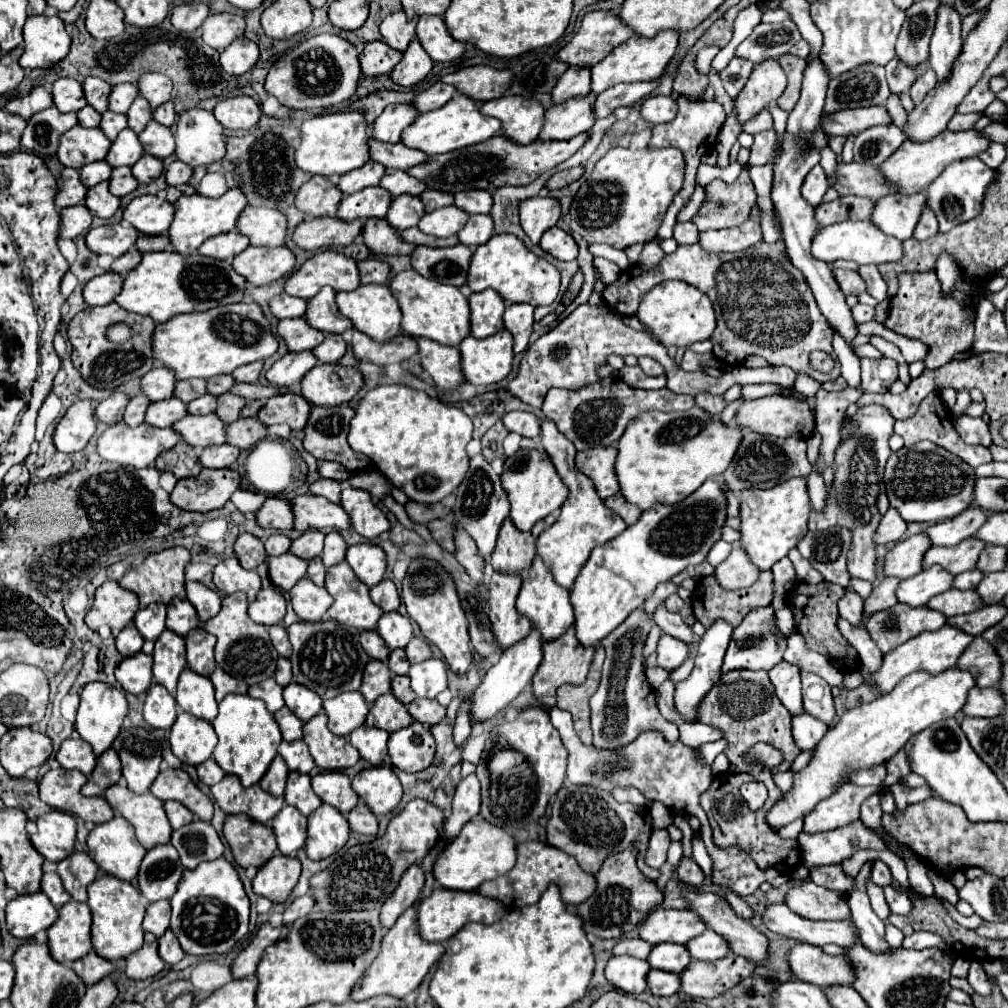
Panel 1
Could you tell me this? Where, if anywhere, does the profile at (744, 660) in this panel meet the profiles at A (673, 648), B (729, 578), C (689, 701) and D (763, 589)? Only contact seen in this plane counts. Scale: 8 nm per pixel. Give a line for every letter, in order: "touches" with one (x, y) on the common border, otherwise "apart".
A: apart
B: apart
C: touches (726, 650)
D: touches (748, 612)

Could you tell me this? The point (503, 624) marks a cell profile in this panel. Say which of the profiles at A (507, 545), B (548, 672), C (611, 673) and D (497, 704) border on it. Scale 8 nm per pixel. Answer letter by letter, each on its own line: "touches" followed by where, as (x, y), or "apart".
A: touches (508, 573)
B: apart
C: apart
D: touches (518, 641)

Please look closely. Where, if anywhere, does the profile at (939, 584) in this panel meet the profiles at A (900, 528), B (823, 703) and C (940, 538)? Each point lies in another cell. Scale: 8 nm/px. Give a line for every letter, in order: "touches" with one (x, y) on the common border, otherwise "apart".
A: apart
B: apart
C: apart

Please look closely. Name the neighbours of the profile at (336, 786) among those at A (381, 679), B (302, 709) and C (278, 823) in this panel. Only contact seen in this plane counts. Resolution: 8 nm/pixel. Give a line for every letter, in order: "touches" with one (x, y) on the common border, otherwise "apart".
A: apart
B: apart
C: apart

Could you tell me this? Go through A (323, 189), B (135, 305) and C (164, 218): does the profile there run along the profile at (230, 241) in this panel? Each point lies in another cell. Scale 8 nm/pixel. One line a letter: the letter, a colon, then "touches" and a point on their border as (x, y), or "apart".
A: apart
B: touches (213, 257)
C: apart

